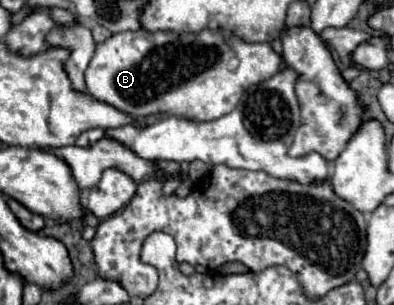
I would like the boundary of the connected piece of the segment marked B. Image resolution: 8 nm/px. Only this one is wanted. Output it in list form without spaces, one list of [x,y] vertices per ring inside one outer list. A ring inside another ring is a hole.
[[[139,29],[97,43],[85,83],[89,95],[135,117],[167,113],[211,121],[229,113],[247,87],[269,81],[281,63],[283,59],[271,41],[247,43],[227,29],[199,33]]]

